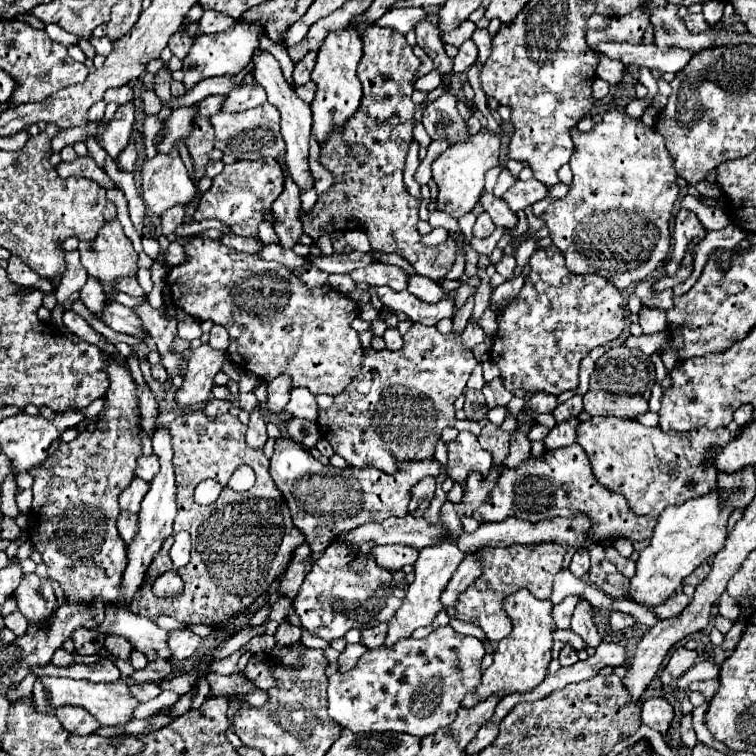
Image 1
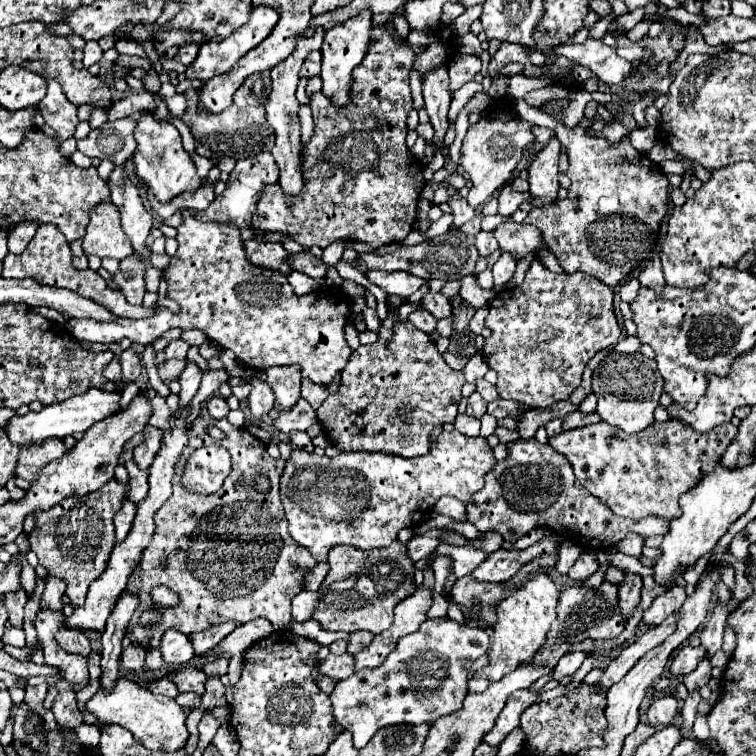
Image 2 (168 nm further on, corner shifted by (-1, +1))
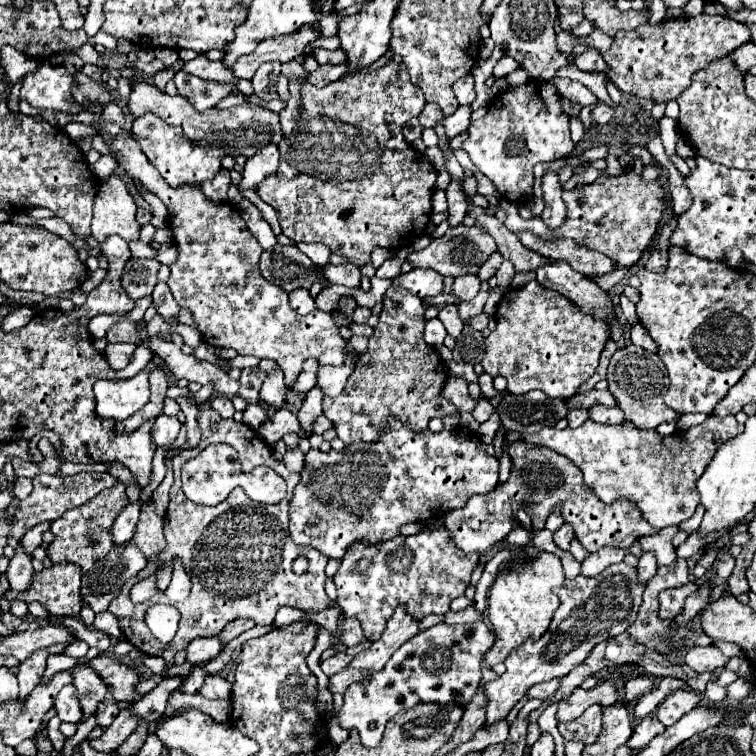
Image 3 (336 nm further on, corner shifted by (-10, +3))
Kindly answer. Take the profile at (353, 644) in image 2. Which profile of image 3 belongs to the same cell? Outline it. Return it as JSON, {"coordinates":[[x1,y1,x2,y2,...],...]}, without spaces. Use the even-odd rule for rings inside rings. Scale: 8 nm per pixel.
{"coordinates":[[347,618,345,624,343,624,343,642,345,646,355,646,355,644,363,644,367,640,359,620,353,620,353,618]]}

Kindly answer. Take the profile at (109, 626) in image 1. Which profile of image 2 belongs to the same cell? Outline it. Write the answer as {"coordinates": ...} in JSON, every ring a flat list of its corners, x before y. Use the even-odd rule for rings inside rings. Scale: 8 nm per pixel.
{"coordinates":[[166,630,160,652,164,656,164,664,168,666,186,664,196,656,190,638,186,634,178,634,178,630]]}

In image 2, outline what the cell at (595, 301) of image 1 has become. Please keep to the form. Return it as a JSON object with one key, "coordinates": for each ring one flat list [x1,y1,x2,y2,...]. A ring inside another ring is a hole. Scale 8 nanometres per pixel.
{"coordinates":[[538,258,532,260,524,282,514,290,498,292,488,304,486,326,492,330,492,336,484,340,482,356,498,374,496,390,500,398,518,400,528,408,546,408,558,400,568,400,572,390,580,386,586,362,596,352,614,346,622,334,612,300,614,292,596,278,588,274,554,274]]}

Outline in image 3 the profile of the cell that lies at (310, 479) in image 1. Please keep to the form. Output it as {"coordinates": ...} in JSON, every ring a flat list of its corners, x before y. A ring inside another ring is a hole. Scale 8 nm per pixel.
{"coordinates":[[389,418,387,434,377,444,347,446,343,452,321,452,309,450,305,454,305,468,301,480,293,490,291,498,291,520,289,534,295,544,313,546,327,558,341,560,347,546,353,542,379,544,399,534,401,526,409,522,427,522,433,516,447,514,449,510,461,508,473,494,487,494,499,484,499,460,485,452,487,444,469,430,441,430,413,432,397,418]]}

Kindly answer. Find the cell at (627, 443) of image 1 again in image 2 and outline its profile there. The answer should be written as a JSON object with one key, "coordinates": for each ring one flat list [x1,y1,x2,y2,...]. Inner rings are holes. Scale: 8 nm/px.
{"coordinates":[[672,418,666,422,652,422,638,434,626,434,608,422,598,422,586,428,560,432,548,438,548,444,572,464,578,482,614,514,632,520,660,516,670,522,680,516,680,494,696,486,704,472,714,468,736,432,738,428,728,422,702,434,690,424]]}

